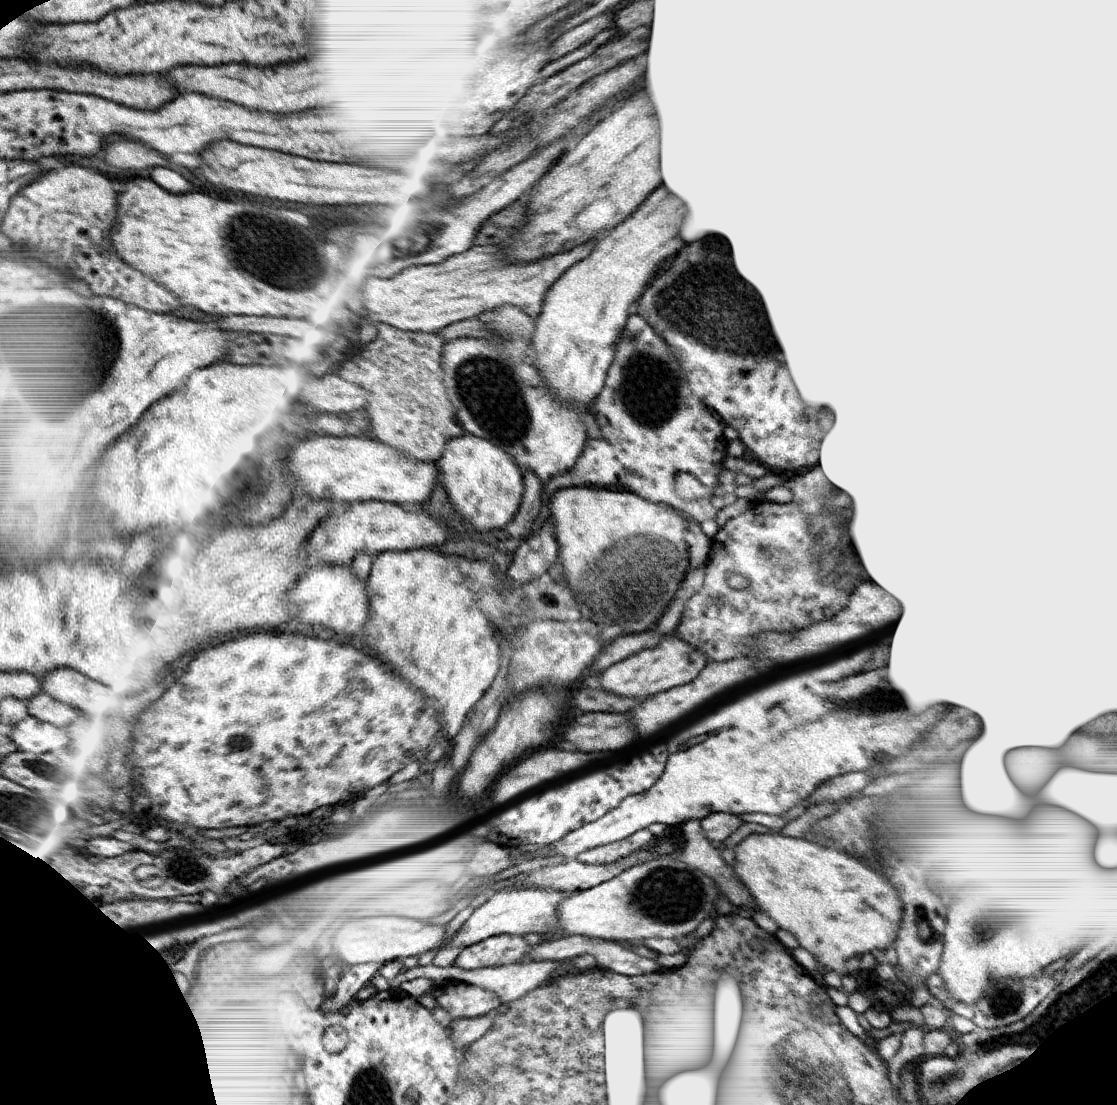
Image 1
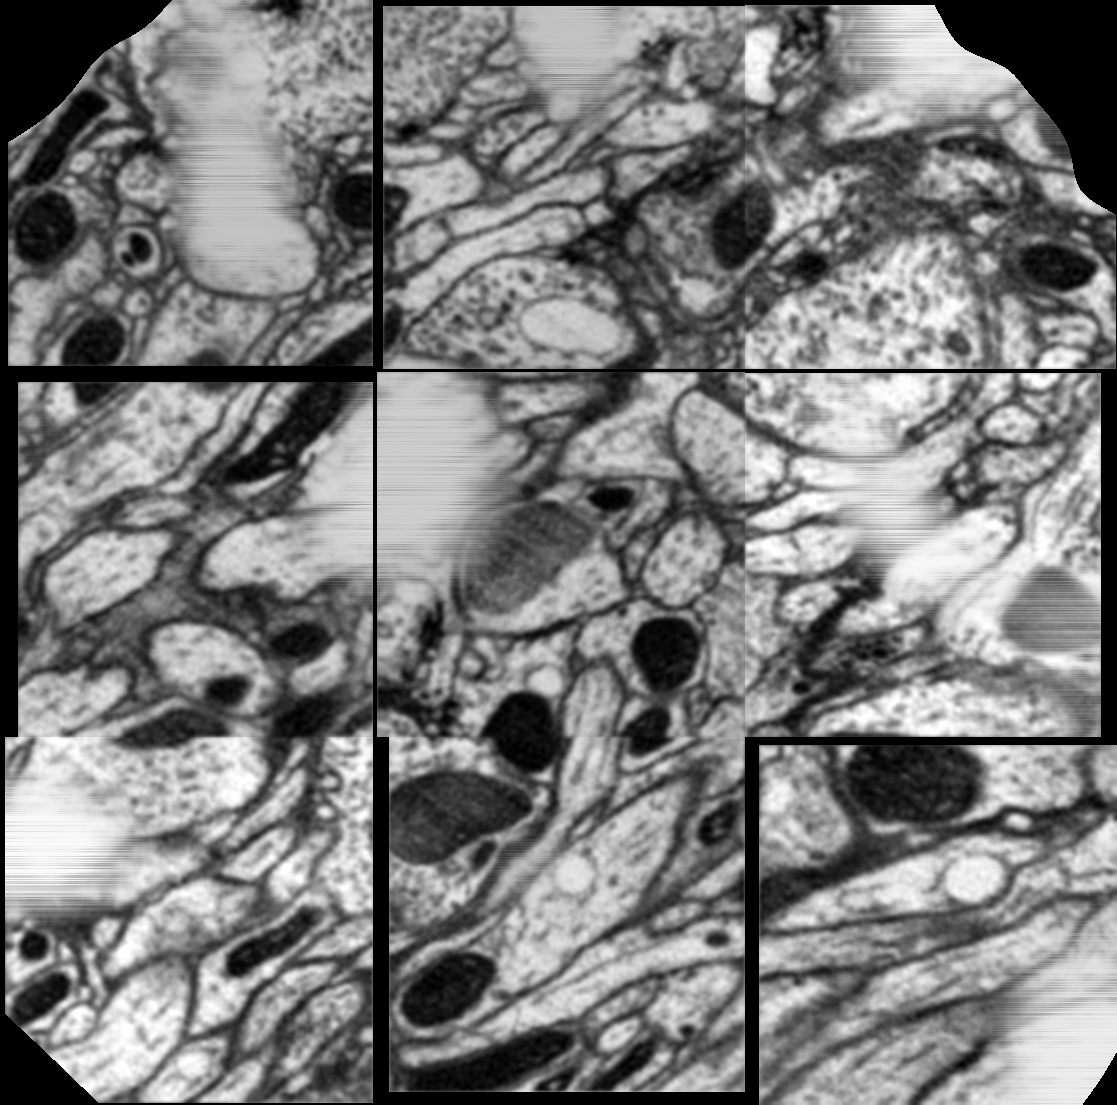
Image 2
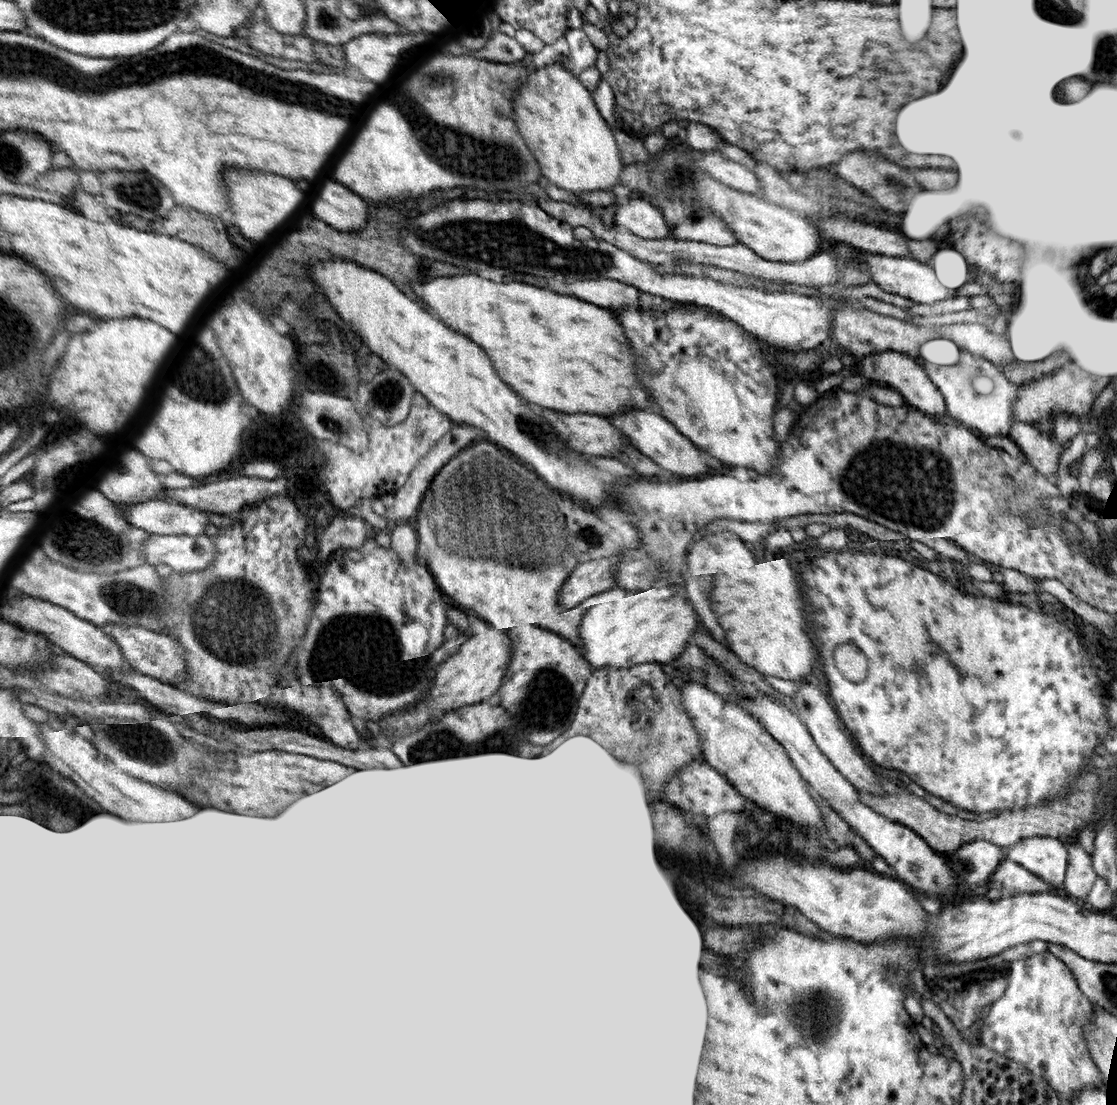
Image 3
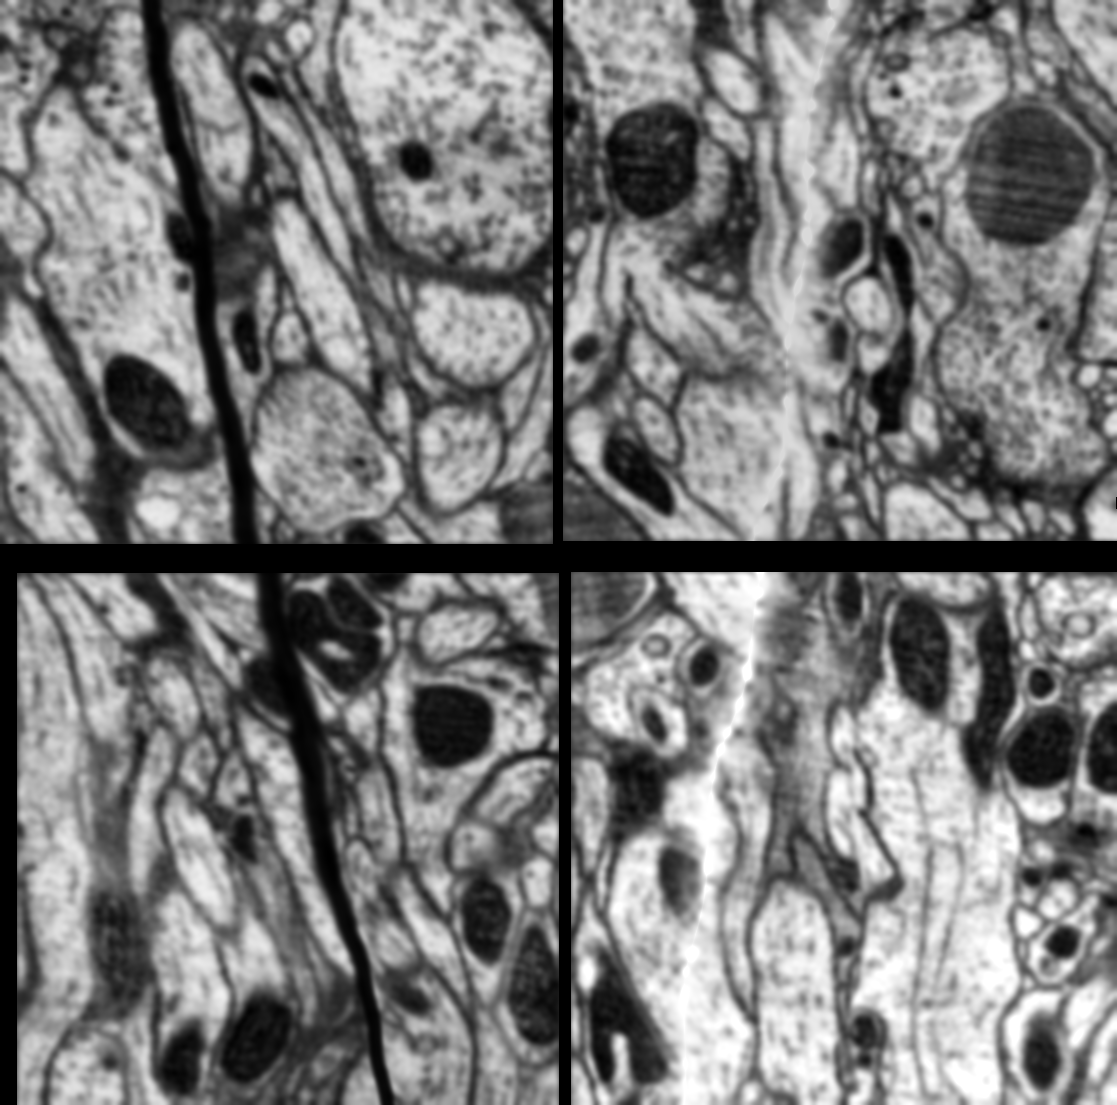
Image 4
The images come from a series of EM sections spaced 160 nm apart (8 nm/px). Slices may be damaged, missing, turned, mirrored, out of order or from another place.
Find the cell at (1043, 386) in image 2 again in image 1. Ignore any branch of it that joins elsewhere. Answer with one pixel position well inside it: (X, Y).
(35, 735)

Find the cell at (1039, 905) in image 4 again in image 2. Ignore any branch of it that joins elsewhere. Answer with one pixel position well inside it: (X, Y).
(33, 303)

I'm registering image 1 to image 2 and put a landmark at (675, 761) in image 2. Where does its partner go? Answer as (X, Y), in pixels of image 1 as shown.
(475, 295)

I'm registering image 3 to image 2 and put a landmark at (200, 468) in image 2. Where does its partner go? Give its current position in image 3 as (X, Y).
(356, 181)

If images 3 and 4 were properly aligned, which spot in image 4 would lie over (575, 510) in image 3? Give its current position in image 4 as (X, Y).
(584, 478)

